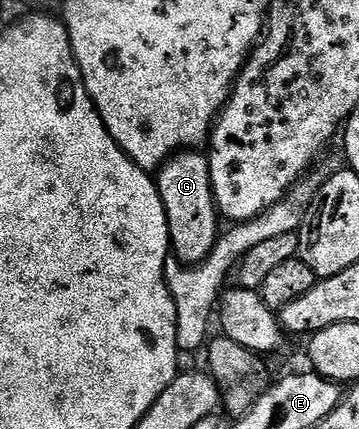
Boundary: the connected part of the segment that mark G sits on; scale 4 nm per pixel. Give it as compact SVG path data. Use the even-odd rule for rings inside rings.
M189 148L173 154L155 175L156 187L166 208L171 253L186 266L194 266L204 261L222 233L222 219L213 198L208 160L203 153L196 153L200 152Z

